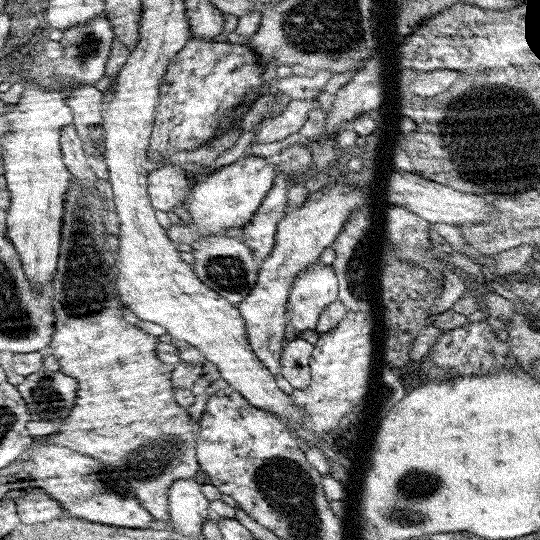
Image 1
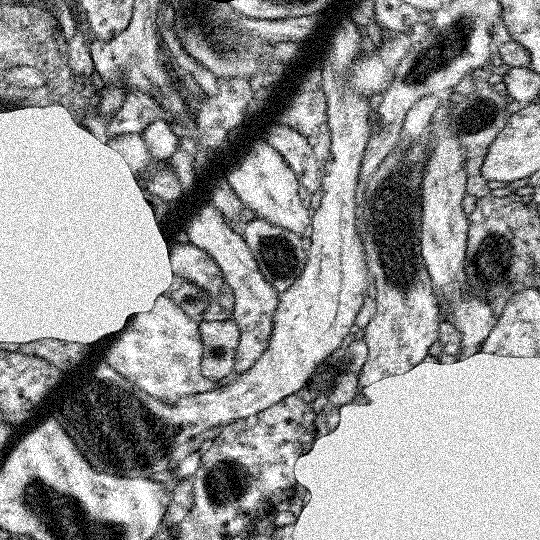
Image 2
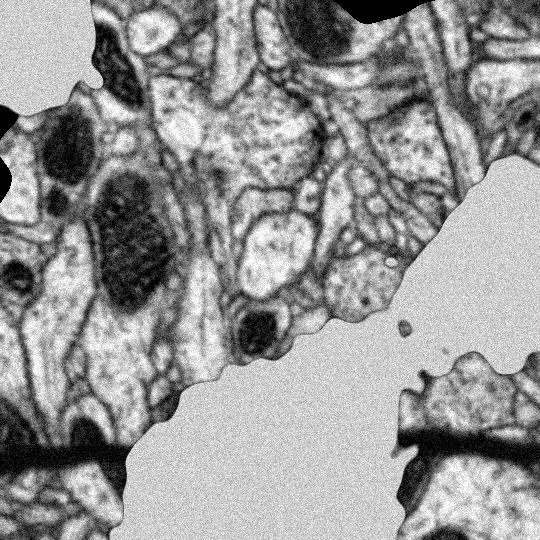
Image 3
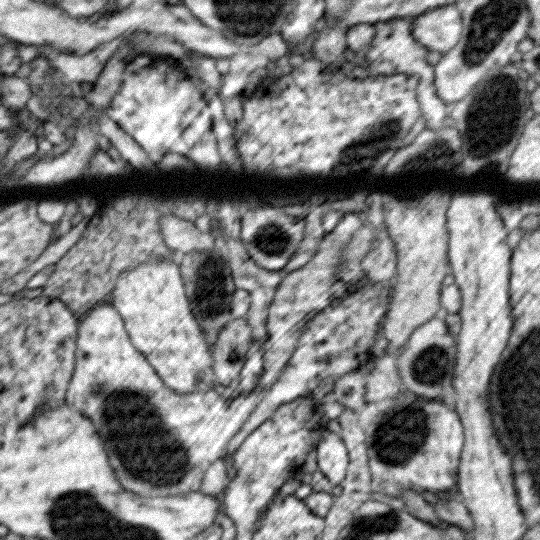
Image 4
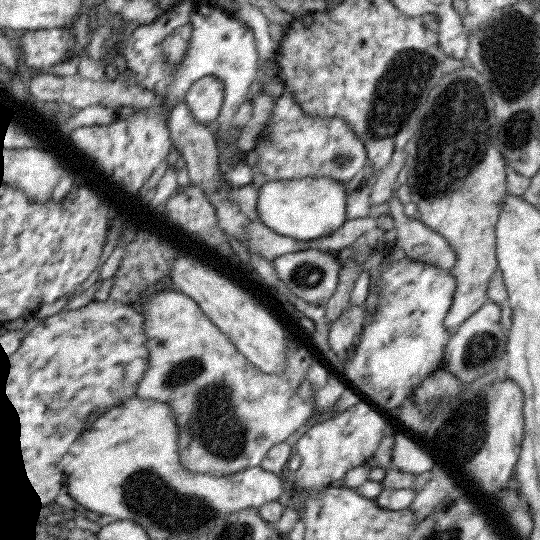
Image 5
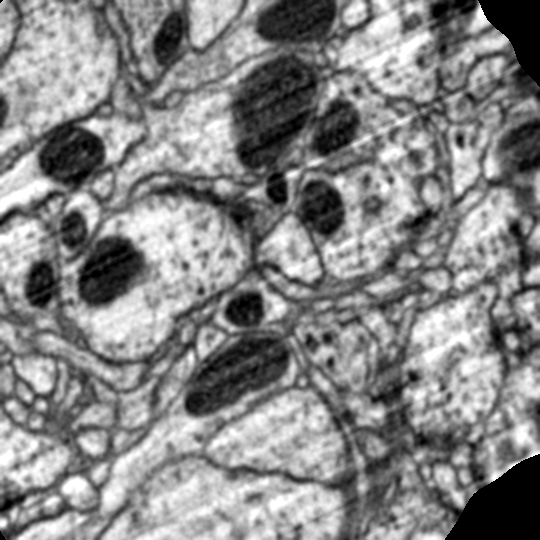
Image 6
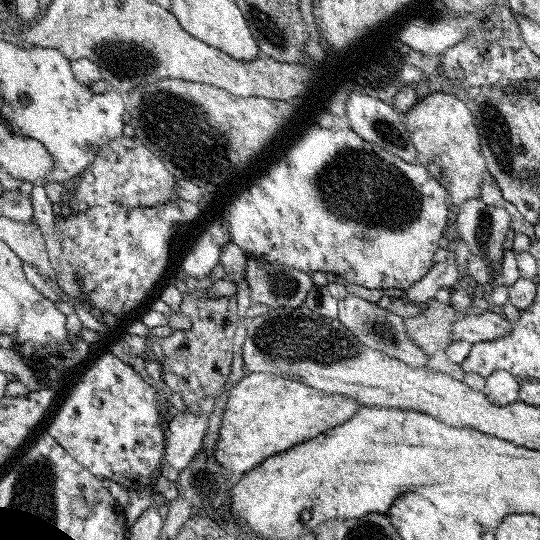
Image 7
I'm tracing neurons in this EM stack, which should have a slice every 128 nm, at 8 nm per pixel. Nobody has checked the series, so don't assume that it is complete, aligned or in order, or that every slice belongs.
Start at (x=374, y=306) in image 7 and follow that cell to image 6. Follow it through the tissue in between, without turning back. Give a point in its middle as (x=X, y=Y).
(x=177, y=379)

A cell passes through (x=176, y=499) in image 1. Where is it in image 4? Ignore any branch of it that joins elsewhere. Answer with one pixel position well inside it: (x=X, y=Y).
(x=330, y=457)

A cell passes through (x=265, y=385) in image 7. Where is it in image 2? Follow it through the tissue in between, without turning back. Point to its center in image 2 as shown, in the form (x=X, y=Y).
(x=142, y=337)

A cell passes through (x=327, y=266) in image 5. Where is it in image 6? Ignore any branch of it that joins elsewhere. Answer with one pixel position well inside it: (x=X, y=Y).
(x=253, y=304)

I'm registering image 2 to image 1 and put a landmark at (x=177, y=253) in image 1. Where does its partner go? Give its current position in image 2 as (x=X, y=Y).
(x=323, y=238)

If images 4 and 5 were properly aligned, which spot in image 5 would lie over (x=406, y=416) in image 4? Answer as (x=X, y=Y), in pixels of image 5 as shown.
(x=471, y=419)

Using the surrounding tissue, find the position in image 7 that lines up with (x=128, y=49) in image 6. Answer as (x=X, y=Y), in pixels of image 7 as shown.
(x=322, y=32)

